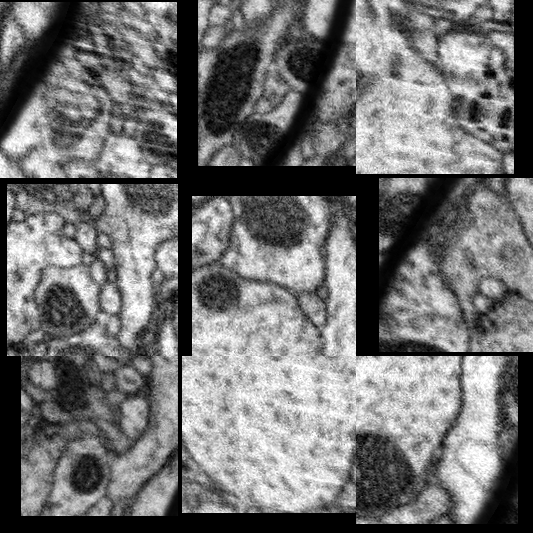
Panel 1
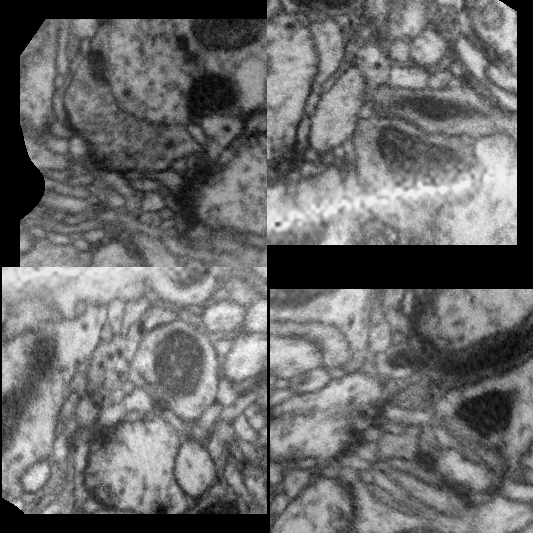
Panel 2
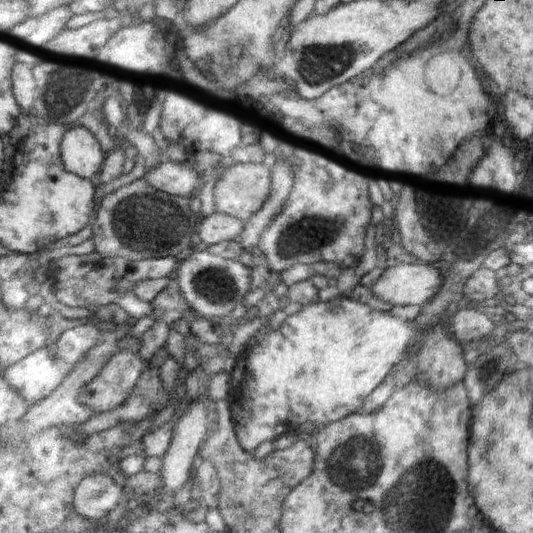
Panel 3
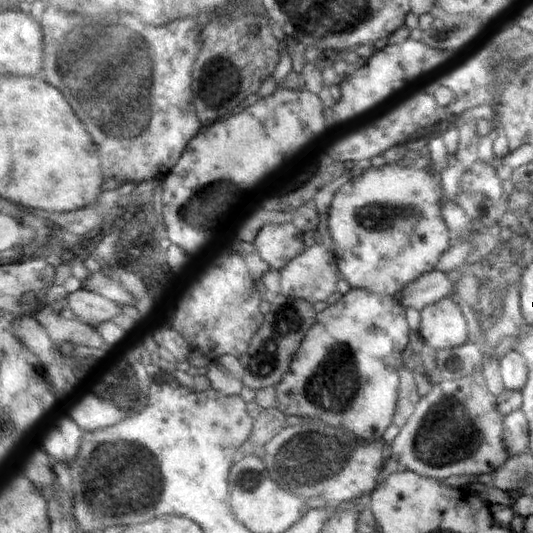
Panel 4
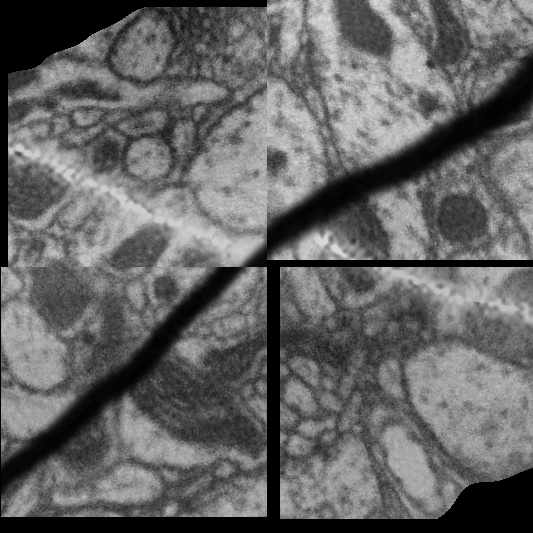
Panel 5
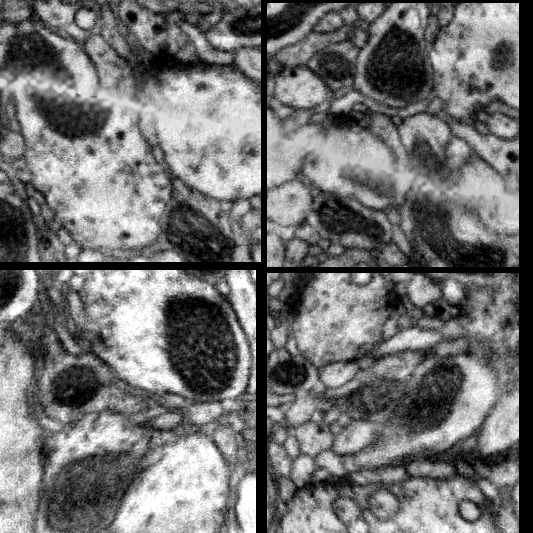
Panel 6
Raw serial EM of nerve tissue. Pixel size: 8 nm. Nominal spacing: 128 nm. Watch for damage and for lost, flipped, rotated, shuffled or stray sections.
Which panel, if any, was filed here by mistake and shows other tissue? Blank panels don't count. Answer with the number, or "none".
1

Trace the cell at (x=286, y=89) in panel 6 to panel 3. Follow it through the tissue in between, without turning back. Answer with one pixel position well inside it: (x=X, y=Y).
(x=79, y=151)

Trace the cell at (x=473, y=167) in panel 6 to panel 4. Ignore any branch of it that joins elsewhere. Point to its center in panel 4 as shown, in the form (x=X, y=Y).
(x=264, y=509)

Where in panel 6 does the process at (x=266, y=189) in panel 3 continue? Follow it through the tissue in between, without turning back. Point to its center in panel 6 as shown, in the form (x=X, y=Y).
(x=289, y=203)

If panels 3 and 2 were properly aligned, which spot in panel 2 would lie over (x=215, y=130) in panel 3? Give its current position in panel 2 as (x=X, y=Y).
(x=285, y=411)

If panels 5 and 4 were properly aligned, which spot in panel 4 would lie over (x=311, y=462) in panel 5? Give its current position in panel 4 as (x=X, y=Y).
(x=40, y=321)

